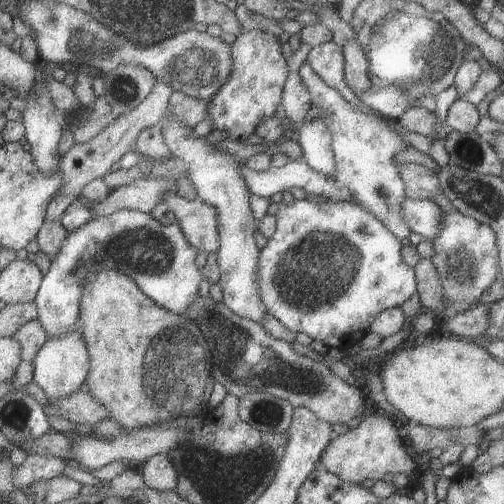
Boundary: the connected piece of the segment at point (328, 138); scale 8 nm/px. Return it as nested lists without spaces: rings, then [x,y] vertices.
[[[321,117],[300,124],[296,139],[308,166],[324,176],[335,176],[336,161],[332,152],[332,134]]]

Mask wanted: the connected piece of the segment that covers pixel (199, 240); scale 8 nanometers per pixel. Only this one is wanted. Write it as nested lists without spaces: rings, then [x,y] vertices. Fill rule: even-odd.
[[[177,192],[164,194],[164,203],[174,213],[175,220],[182,228],[186,240],[202,252],[218,252],[220,238],[218,232],[218,212],[214,206],[197,198],[189,200]]]

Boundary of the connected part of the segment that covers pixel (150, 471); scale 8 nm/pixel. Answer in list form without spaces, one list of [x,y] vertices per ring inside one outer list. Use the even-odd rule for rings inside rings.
[[[167,453],[155,454],[138,467],[148,487],[160,491],[177,490],[178,473]]]

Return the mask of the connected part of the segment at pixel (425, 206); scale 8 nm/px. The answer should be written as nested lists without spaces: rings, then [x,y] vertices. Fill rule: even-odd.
[[[407,197],[402,204],[402,216],[404,216],[406,224],[410,226],[410,230],[421,234],[423,239],[432,241],[442,230],[442,209],[430,199]]]

